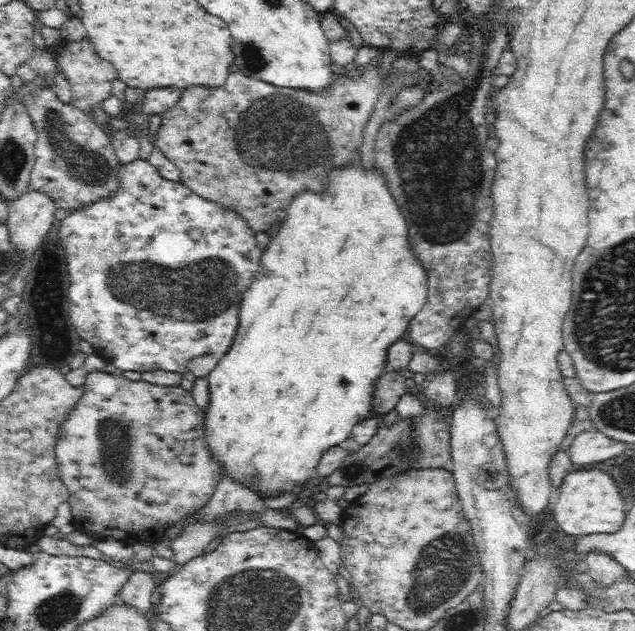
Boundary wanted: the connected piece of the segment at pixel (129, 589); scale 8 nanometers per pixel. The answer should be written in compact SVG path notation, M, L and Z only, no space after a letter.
M144 571L130 573L129 580L122 587L118 599L139 612L147 614L154 608L151 596L159 589L160 580L156 573L149 574Z

